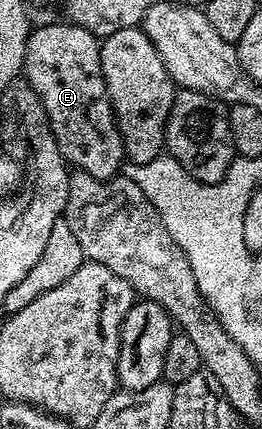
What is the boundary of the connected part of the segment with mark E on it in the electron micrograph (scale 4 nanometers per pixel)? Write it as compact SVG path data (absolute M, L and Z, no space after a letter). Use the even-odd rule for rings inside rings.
M62 21L36 30L34 27L28 33L21 74L33 92L37 92L68 167L89 172L94 178L114 178L124 165L125 155L101 72L101 42L85 28Z

